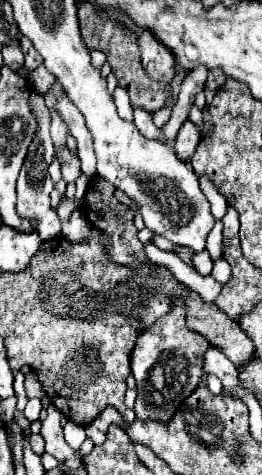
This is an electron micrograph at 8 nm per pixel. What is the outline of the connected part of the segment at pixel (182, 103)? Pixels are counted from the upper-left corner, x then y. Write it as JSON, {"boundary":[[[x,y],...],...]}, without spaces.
{"boundary":[[[199,65],[199,67],[191,69],[191,71],[187,73],[187,77],[183,79],[183,85],[181,85],[177,103],[175,103],[175,107],[173,107],[173,111],[171,111],[171,117],[169,117],[169,121],[161,127],[161,133],[165,135],[167,141],[175,141],[175,137],[177,137],[177,133],[179,133],[183,121],[187,121],[187,117],[189,117],[189,111],[191,111],[191,107],[193,107],[195,95],[205,89],[207,75],[209,75],[207,67]]]}

